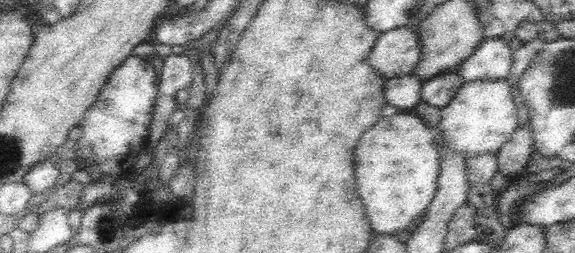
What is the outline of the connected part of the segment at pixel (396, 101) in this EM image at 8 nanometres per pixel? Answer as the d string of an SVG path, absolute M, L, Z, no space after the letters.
M413 74L385 78L384 99L399 111L414 108L422 101L420 94L423 82Z

